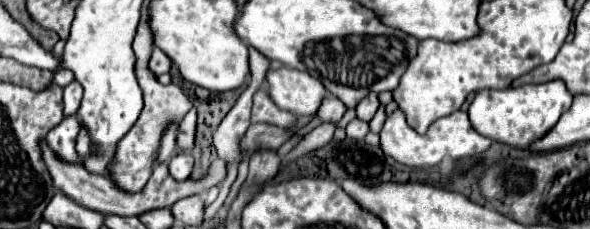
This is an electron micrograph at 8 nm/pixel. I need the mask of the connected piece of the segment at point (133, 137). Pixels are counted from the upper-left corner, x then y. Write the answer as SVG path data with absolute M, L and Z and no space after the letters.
M147 16L141 18L141 32L137 32L135 36L135 54L137 54L137 64L135 64L135 74L139 80L139 86L143 86L143 96L145 96L145 106L141 110L139 120L135 122L135 126L129 130L129 134L125 134L125 138L121 138L119 146L117 146L117 154L113 156L113 166L109 166L109 178L115 182L115 186L121 186L121 190L127 190L131 194L139 192L151 172L153 172L153 158L161 140L163 130L167 128L169 122L181 122L181 118L189 112L189 98L183 94L183 90L175 84L163 86L155 80L153 72L149 72L147 62L149 62L149 54L151 54L151 46L153 46L153 38L151 38L151 30L147 26Z

